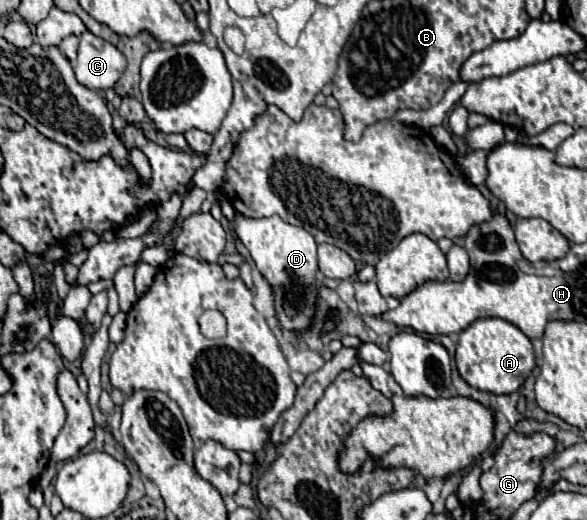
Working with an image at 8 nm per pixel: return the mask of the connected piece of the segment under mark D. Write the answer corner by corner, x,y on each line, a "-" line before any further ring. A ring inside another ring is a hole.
239,216
235,220
235,228
237,238
245,244
257,270
273,290
273,308
281,328
287,332
307,332
317,306
317,244
311,234
299,226
283,222
279,216
259,220

